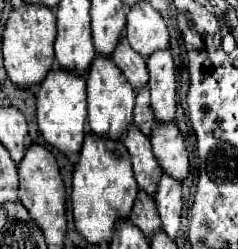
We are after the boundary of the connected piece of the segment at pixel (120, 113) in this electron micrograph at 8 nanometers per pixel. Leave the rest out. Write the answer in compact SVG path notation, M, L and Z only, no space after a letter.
M96 54L88 74L88 124L90 130L96 134L106 134L110 138L118 138L132 122L132 108L134 108L134 90L130 88L130 82L124 78L122 70L112 62L110 56Z

